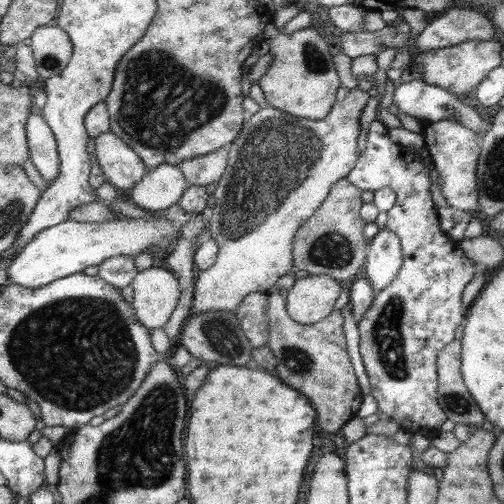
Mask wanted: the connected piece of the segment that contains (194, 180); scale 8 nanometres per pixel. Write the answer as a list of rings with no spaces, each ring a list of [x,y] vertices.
[[[229,145],[204,156],[194,157],[180,162],[178,168],[184,173],[190,185],[208,186],[217,183],[227,167]]]

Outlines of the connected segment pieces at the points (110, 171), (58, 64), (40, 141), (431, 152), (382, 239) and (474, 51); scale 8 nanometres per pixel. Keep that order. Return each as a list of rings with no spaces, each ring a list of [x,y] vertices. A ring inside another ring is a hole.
[[[108,131],[95,140],[95,153],[105,180],[118,188],[132,188],[147,170],[138,154],[116,134]]]
[[[54,23],[39,26],[30,37],[35,64],[40,80],[60,76],[69,64],[73,44],[64,29]]]
[[[30,113],[26,123],[28,149],[35,168],[47,184],[54,181],[60,170],[57,140],[42,115]]]
[[[440,120],[438,122],[427,122],[422,128],[424,138],[424,151],[429,163],[435,167],[439,176],[439,188],[442,196],[447,200],[447,204],[456,215],[466,212],[478,214],[478,180],[476,171],[478,157],[481,148],[478,147],[476,135],[466,126],[454,122],[454,120]]]
[[[388,229],[379,231],[369,246],[361,275],[369,280],[377,293],[392,283],[401,268],[403,254],[400,238]]]
[[[497,38],[490,40],[469,40],[457,45],[450,45],[430,52],[417,52],[413,58],[413,66],[423,67],[424,75],[420,78],[424,82],[444,88],[464,99],[472,100],[472,92],[476,85],[494,68],[501,66],[502,45]]]

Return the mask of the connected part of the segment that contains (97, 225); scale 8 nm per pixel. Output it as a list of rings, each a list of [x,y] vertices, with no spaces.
[[[155,216],[151,219],[117,217],[113,222],[66,221],[50,226],[34,235],[28,243],[12,255],[8,266],[9,284],[22,288],[41,288],[60,278],[82,273],[87,267],[99,266],[102,261],[118,255],[136,258],[151,252],[152,246],[172,250],[178,241],[178,226],[174,222]]]

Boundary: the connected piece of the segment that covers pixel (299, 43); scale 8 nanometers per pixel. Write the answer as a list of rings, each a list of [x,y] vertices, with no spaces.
[[[273,22],[268,23],[263,40],[269,44],[269,52],[274,58],[270,69],[258,81],[268,104],[292,116],[313,121],[319,121],[330,114],[336,101],[336,91],[341,86],[332,62],[330,45],[318,34],[319,31],[315,23],[292,34],[282,34]]]

